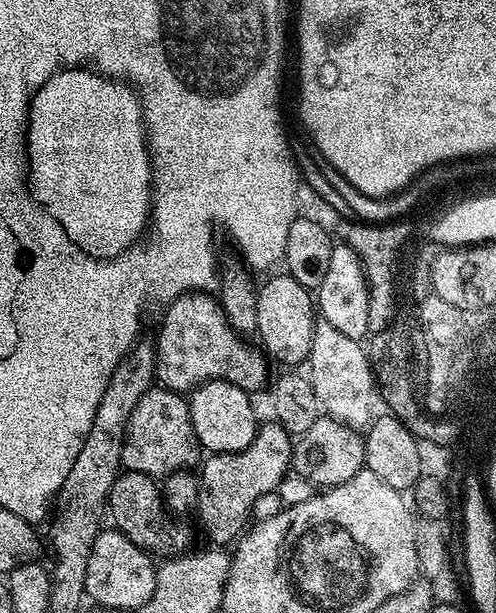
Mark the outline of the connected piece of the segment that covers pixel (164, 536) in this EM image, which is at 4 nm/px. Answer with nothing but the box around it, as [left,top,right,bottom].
[107,470,192,557]

